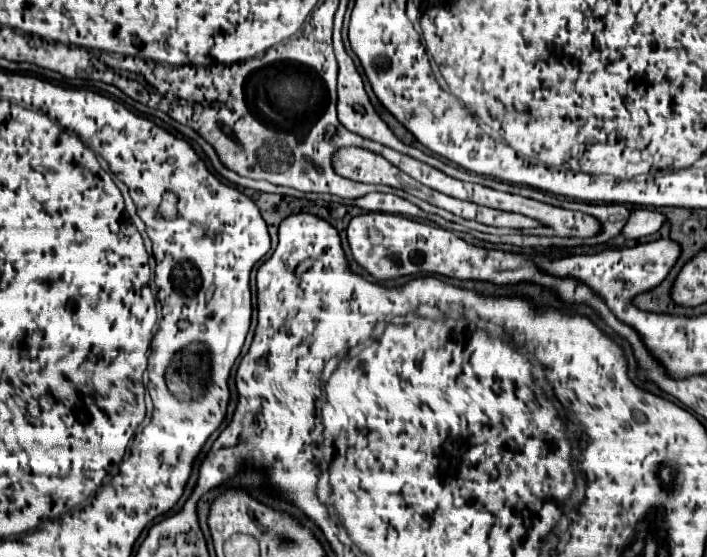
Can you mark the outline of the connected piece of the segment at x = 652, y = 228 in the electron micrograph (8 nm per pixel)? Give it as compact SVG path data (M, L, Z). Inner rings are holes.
M641 208L641 210L635 210L625 226L625 234L629 238L643 238L643 236L649 236L649 234L655 234L661 224L665 222L665 216L661 216L659 212L653 212L653 210L647 210L647 208Z

